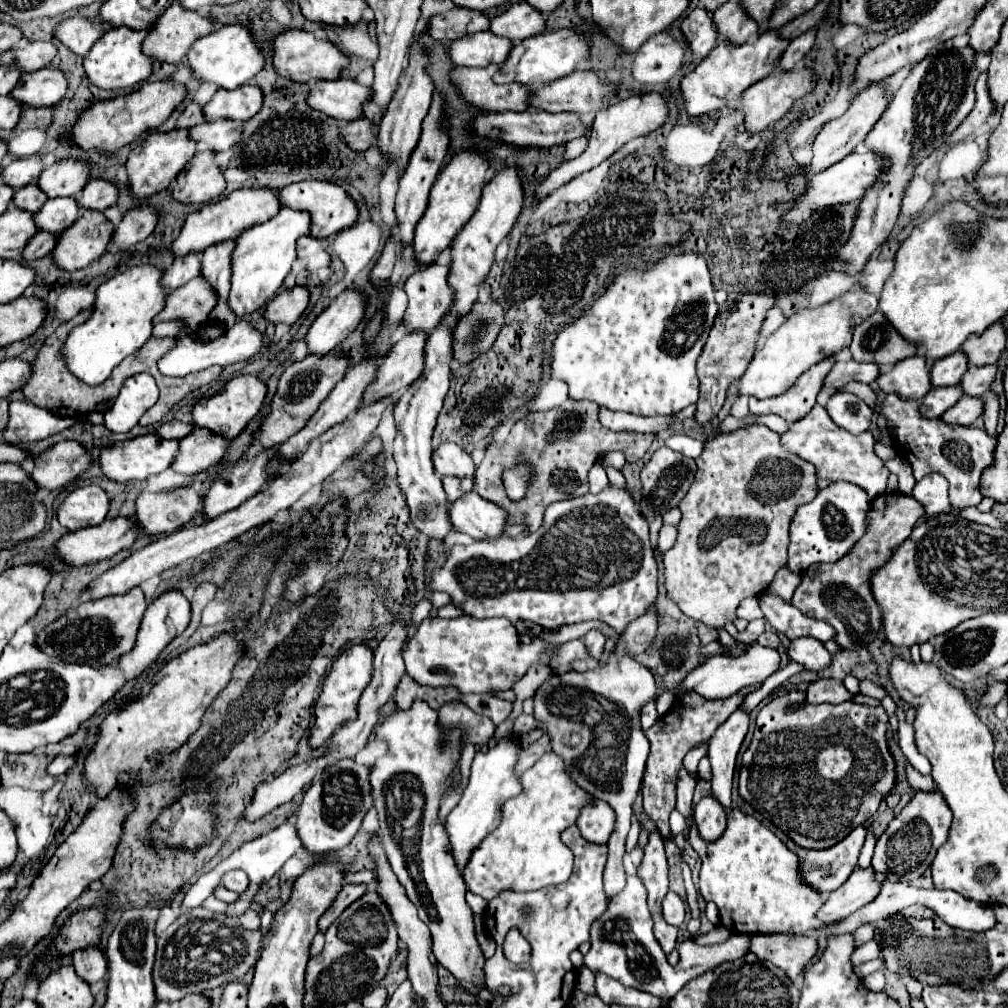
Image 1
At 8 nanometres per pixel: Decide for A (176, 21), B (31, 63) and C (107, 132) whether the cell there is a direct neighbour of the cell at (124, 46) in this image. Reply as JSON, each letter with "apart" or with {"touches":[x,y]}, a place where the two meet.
{"A":{"touches":[142,48]},"B":"apart","C":{"touches":[140,84]}}

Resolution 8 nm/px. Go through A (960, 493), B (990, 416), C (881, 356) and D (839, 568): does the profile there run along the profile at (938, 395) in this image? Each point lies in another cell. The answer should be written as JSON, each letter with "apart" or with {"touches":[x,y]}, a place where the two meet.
{"A":{"touches":[925,415]},"B":"apart","C":"apart","D":"apart"}

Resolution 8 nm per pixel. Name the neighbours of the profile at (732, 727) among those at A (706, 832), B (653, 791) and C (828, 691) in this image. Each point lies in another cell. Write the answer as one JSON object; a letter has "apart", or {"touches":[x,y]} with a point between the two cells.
{"A":{"touches":[719,801]},"B":{"touches":[721,724]},"C":"apart"}

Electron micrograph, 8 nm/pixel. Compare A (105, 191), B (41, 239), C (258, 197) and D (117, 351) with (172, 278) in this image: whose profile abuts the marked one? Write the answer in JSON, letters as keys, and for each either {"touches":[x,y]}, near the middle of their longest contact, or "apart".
{"A":"apart","B":"apart","C":{"touches":[189,253]},"D":{"touches":[162,282]}}

